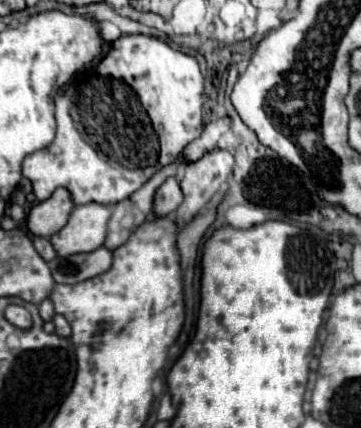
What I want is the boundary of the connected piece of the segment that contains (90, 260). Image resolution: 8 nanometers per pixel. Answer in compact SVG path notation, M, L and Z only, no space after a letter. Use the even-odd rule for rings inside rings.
M99 247L91 253L77 253L69 257L55 257L49 261L49 269L57 283L81 283L105 273L111 265L113 251Z

